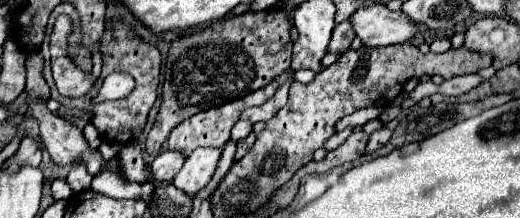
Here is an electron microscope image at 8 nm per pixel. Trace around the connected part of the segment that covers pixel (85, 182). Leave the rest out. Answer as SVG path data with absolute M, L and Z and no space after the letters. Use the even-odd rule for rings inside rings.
M74 165L74 167L70 169L66 181L68 181L68 185L70 185L70 189L72 189L74 193L80 193L80 191L90 189L92 177L88 175L88 171L86 171L84 165Z

